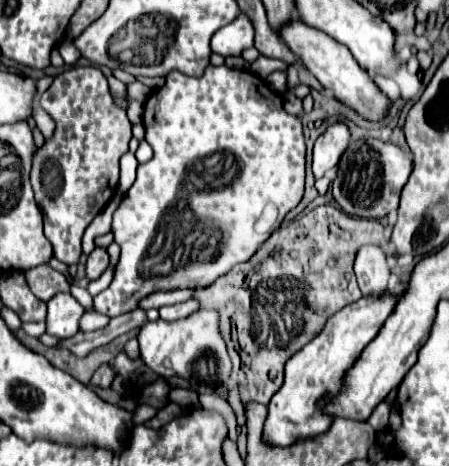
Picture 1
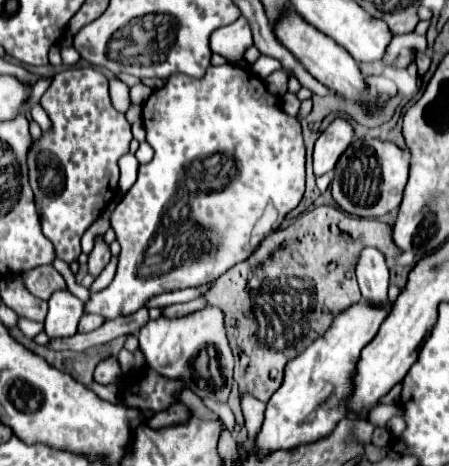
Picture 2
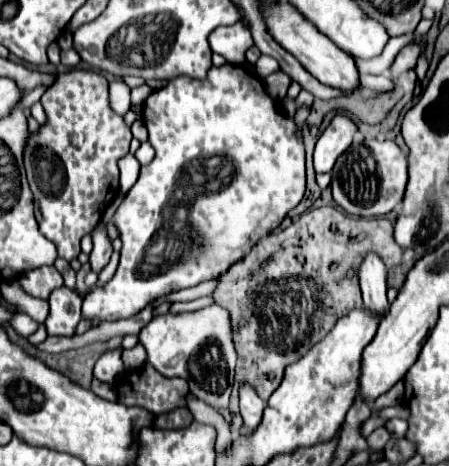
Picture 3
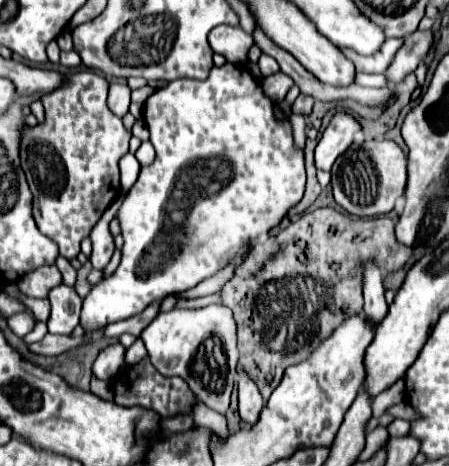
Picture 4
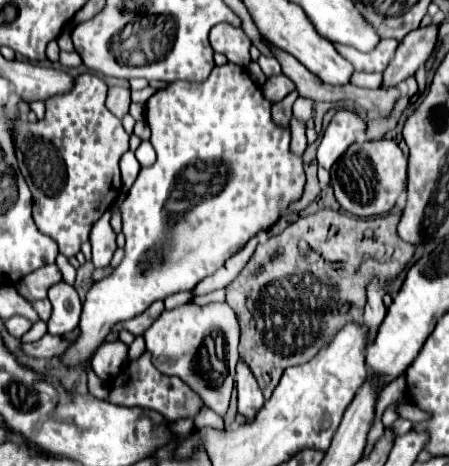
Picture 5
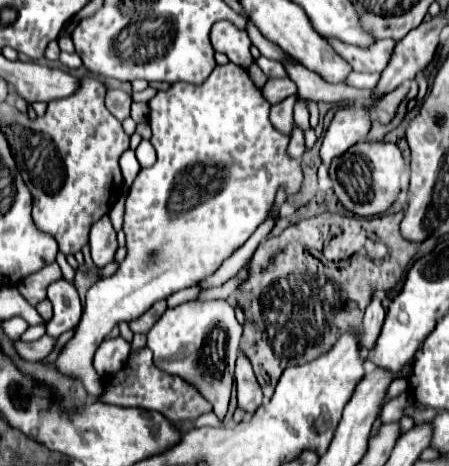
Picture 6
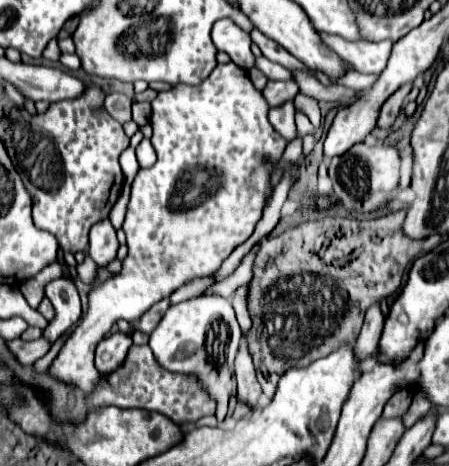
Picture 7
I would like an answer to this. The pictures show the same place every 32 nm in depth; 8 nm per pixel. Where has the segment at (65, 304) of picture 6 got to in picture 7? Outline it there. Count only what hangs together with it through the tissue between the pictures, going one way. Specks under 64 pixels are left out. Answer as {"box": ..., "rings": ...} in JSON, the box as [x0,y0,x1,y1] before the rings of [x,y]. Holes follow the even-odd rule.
{"box":[44,278,82,342],"rings":[[[58,278],[46,286],[46,298],[52,302],[56,316],[46,326],[44,336],[50,342],[54,342],[58,336],[62,336],[70,326],[74,326],[80,320],[80,316],[82,316],[80,296],[74,286],[74,280]]]}

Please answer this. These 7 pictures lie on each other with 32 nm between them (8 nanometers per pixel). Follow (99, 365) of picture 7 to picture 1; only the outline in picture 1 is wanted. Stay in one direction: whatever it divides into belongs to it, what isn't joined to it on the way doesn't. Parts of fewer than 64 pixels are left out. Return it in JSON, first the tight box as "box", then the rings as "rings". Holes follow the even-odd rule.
{"box":[90,366,114,388],"rings":[[[100,366],[98,368],[98,372],[92,376],[92,380],[90,380],[90,386],[92,388],[110,388],[110,384],[112,384],[112,380],[114,380],[114,372],[112,372],[112,368],[110,366]]]}

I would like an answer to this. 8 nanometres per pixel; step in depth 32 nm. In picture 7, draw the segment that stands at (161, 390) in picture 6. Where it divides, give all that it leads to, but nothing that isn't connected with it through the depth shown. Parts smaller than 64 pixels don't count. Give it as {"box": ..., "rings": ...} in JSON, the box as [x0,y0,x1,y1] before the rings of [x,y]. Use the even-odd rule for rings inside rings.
{"box":[88,346,214,424],"rings":[[[132,346],[128,350],[126,362],[112,372],[112,376],[100,376],[96,392],[88,396],[90,406],[118,406],[118,408],[144,408],[156,410],[168,416],[176,424],[190,424],[202,416],[214,414],[214,404],[200,392],[200,384],[196,380],[188,380],[188,376],[164,372],[152,356],[148,346]]]}

